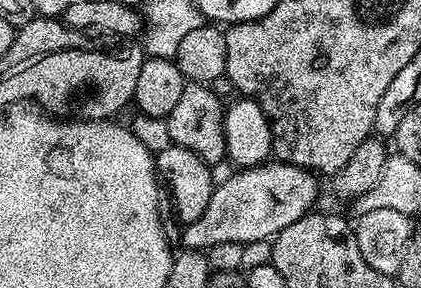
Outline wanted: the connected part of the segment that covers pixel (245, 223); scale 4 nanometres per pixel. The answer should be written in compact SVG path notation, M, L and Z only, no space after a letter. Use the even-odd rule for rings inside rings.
M270 159L263 165L250 165L238 168L227 179L227 183L216 186L211 195L211 203L207 203L207 211L190 225L184 226L180 231L181 245L187 249L200 249L207 251L215 247L215 243L239 243L247 245L256 241L269 241L276 237L283 227L291 227L295 219L305 216L316 206L319 190L317 190L318 178L308 169L300 169L294 165L288 165L286 161Z

